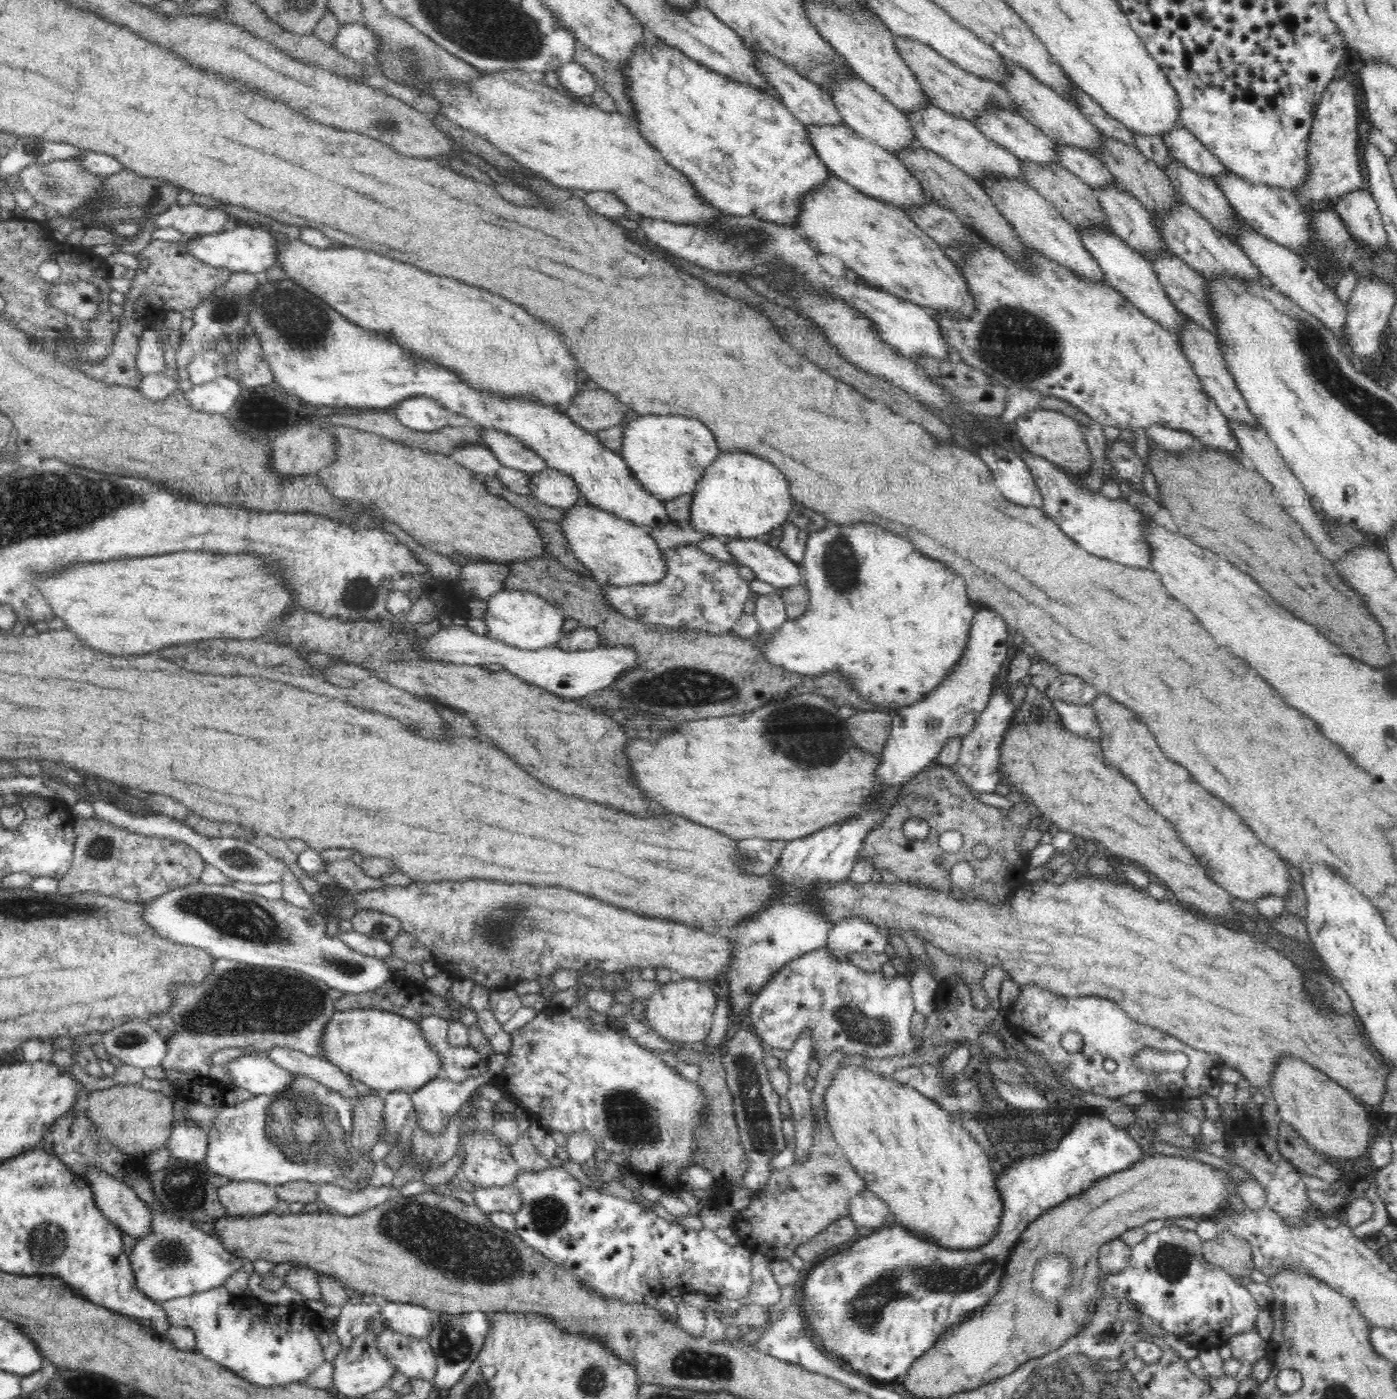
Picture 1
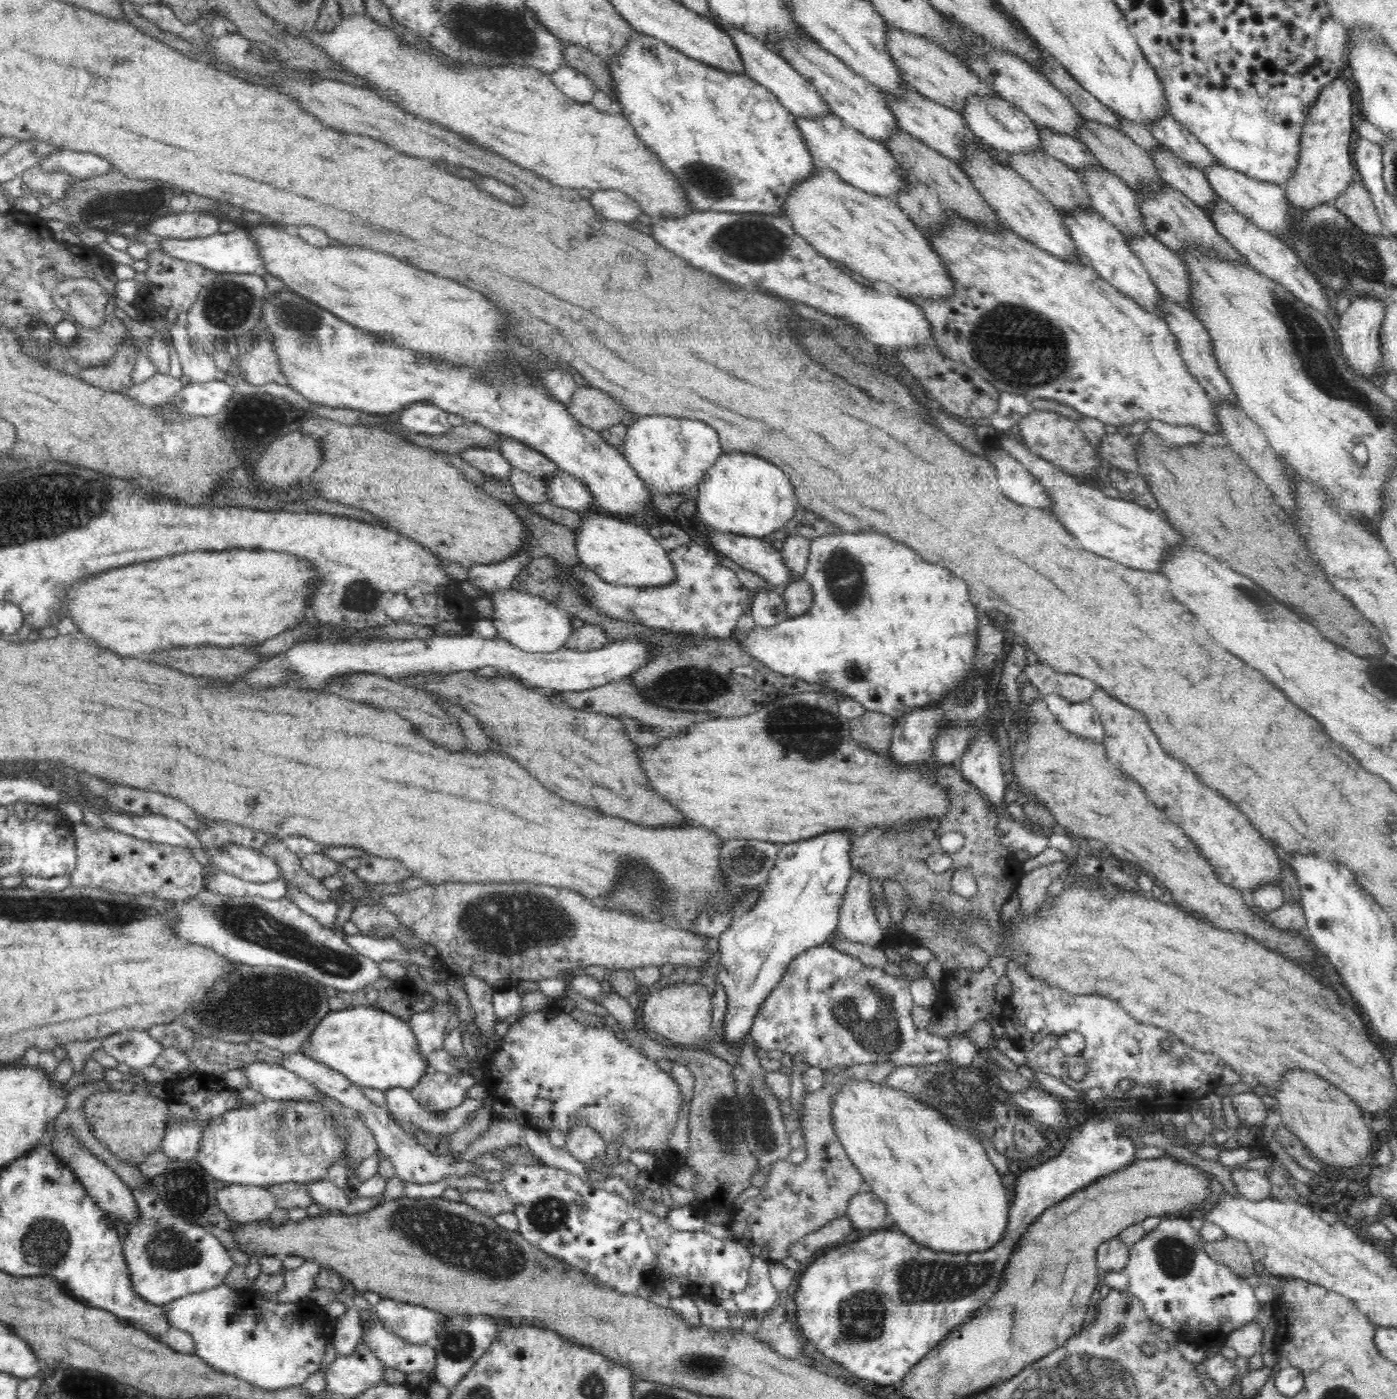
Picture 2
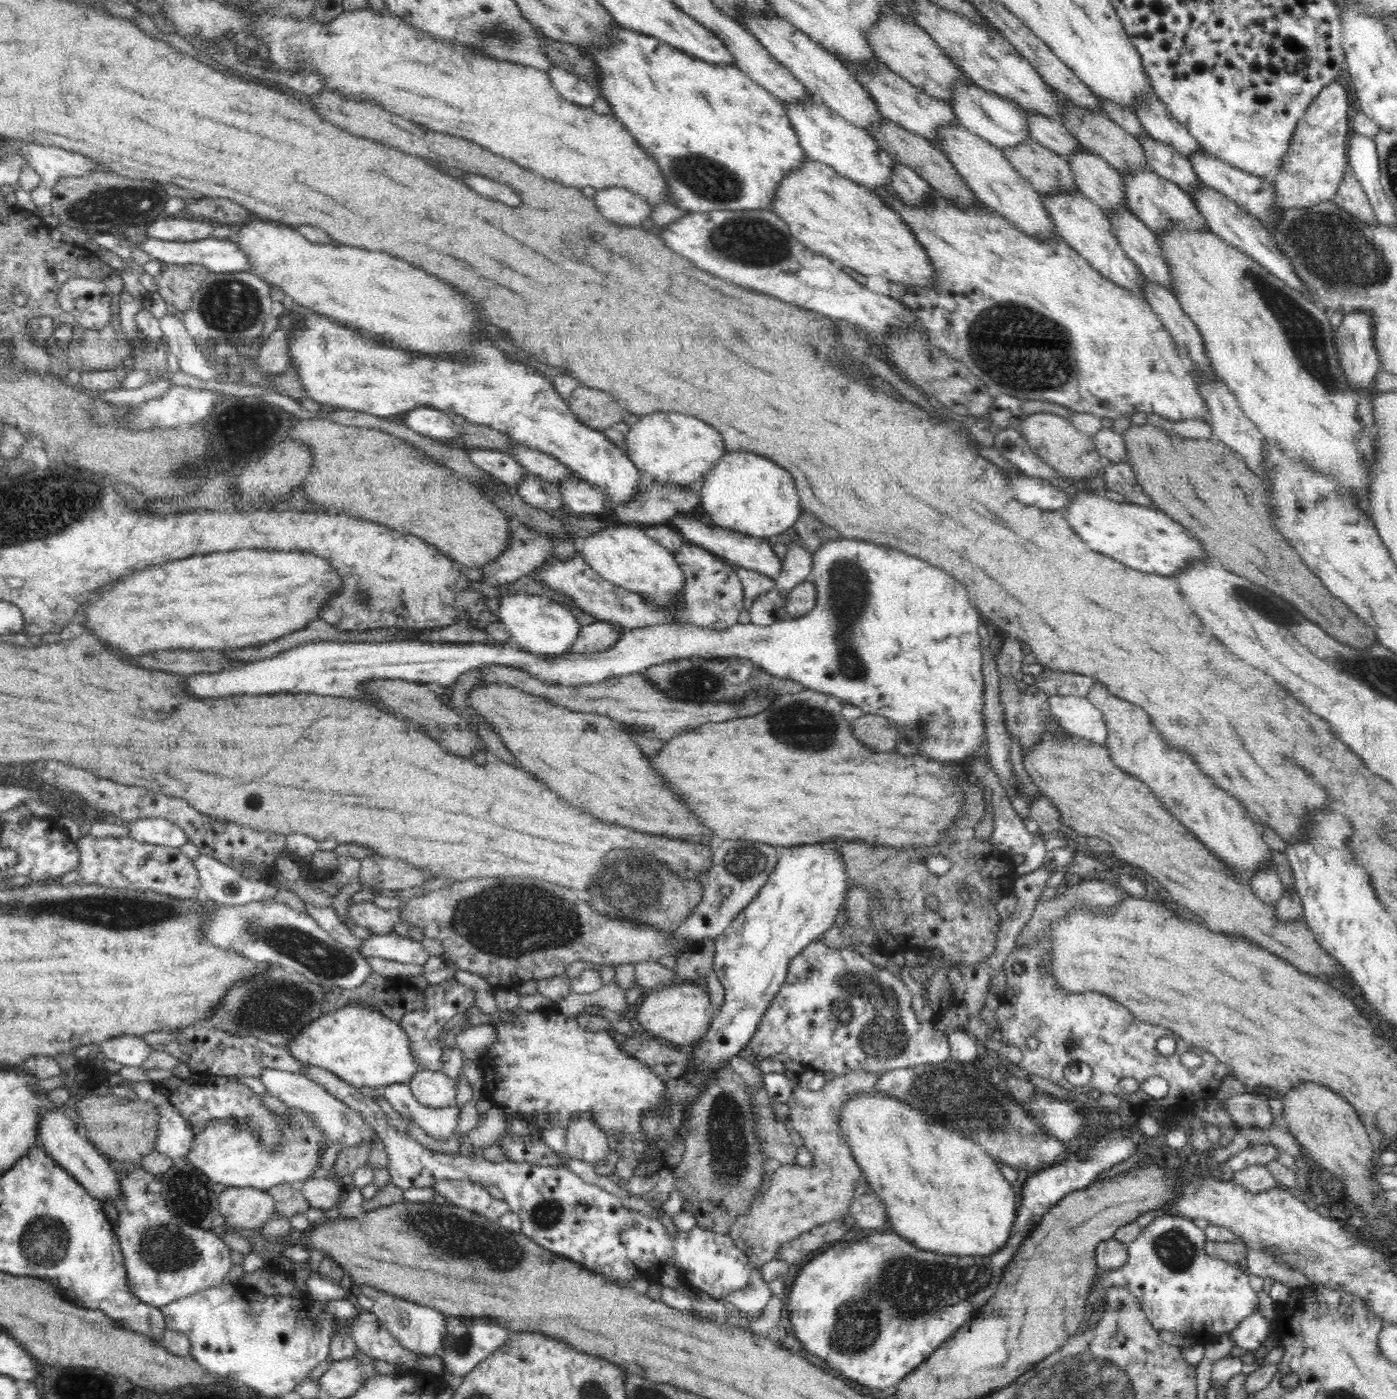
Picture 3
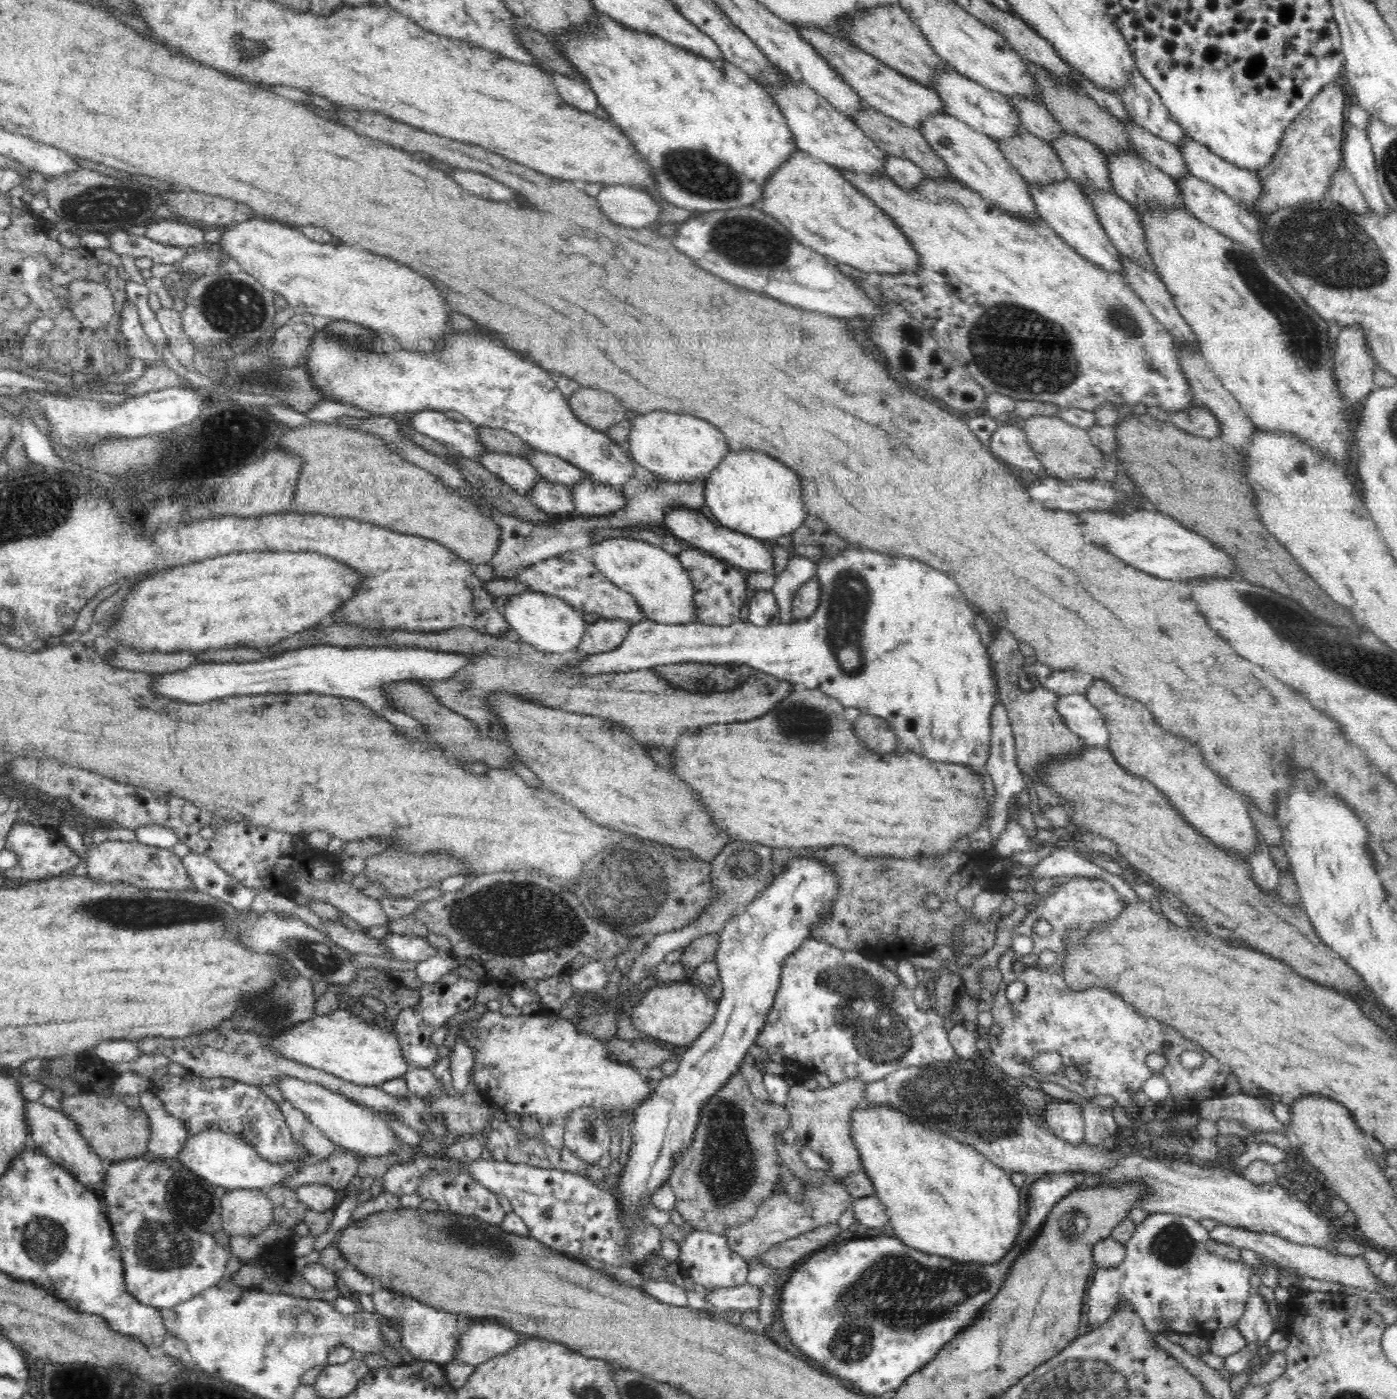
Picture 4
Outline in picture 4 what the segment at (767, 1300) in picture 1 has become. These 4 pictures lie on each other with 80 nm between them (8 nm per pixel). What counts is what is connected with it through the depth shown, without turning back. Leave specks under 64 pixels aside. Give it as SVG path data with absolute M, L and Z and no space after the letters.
M746 1282L742 1286L718 1288L712 1293L707 1292L706 1301L712 1303L712 1308L716 1307L719 1315L723 1317L728 1312L737 1310L758 1310L762 1296L760 1287Z

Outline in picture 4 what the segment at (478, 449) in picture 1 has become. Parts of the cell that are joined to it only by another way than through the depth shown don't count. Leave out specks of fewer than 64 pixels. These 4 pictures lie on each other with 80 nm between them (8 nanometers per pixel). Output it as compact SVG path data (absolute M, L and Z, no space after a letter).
M484 453L476 458L480 464L510 485L519 495L525 495L538 482L544 481L534 466L523 456L504 453Z

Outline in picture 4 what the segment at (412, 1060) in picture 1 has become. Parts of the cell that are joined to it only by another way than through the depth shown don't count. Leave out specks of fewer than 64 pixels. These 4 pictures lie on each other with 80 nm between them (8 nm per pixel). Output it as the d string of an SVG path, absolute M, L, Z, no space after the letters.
M344 1006L329 1015L316 1014L276 1038L264 1037L263 1040L267 1040L270 1049L283 1057L360 1086L380 1087L388 1080L404 1079L404 1074L411 1068L402 1057L402 1045L392 1024L382 1020L368 1023Z

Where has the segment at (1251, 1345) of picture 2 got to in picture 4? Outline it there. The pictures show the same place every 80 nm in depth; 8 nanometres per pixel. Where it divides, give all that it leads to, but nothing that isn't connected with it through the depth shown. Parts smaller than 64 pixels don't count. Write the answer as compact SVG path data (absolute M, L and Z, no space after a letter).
M1260 1294L1249 1296L1244 1314L1236 1327L1247 1344L1264 1343L1278 1330L1272 1322L1266 1299Z

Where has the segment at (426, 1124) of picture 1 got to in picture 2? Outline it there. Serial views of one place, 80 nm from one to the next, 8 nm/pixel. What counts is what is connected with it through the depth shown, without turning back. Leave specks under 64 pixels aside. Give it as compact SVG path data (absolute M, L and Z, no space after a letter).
M426 1068L426 1074L411 1088L412 1096L422 1108L432 1112L446 1112L466 1100L468 1088L476 1086L478 1079L472 1075L452 1076Z

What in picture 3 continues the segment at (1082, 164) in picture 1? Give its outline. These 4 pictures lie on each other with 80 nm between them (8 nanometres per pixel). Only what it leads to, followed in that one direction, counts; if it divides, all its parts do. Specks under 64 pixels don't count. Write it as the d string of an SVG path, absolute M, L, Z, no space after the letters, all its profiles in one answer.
M1028 114L1030 136L1042 146L1049 148L1054 154L1067 161L1080 150L1080 142L1068 132L1060 120L1054 120L1041 114Z

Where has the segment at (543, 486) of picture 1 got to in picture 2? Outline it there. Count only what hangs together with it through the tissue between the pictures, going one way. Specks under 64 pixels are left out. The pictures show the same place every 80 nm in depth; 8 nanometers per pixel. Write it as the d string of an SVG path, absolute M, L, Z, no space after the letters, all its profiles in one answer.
M560 470L557 473L545 479L549 502L573 511L592 511L594 497L589 487L566 471Z

